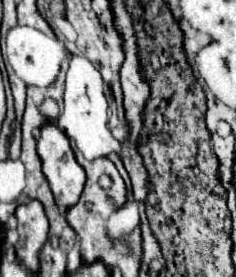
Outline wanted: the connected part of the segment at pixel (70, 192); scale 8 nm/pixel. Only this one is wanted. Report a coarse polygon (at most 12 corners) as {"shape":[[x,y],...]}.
{"shape":[[58,124],[40,128],[42,170],[66,212],[86,174]]}

